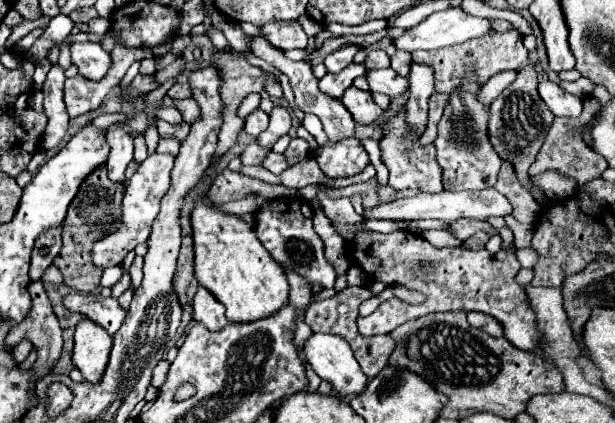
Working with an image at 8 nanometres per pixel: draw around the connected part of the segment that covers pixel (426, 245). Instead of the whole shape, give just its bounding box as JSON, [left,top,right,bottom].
[316,190,542,352]

